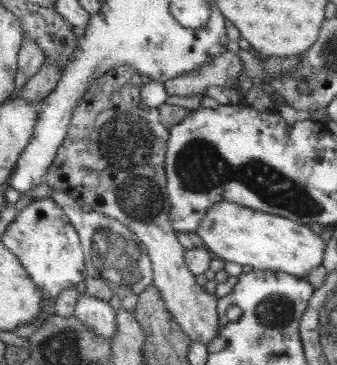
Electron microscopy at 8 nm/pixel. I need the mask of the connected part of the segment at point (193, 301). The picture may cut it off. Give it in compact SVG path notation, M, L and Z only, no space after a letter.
M119 65L109 69L104 76L95 78L85 97L74 109L70 121L69 136L62 142L58 157L50 168L46 182L52 189L65 192L79 206L115 218L139 237L152 260L152 286L160 292L164 306L179 324L181 331L191 341L209 344L218 334L219 322L216 312L216 296L209 294L195 280L195 275L185 262L185 250L178 241L176 231L169 218L165 158L170 129L159 121L159 109L143 104L140 89L141 75L131 65Z

